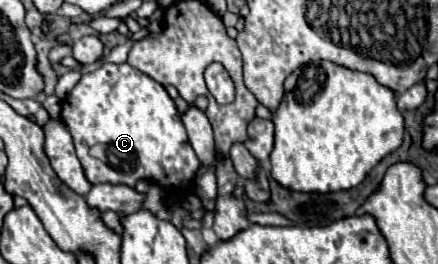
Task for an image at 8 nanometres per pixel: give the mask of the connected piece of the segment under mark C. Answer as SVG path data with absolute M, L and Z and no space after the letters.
M104 62L100 68L82 74L74 90L62 100L60 118L74 138L76 154L82 162L84 174L90 184L106 182L136 188L140 180L148 180L160 186L168 194L168 198L192 192L192 182L196 172L202 168L202 162L198 160L188 142L176 104L162 84L158 84L144 72L132 68L130 64Z

